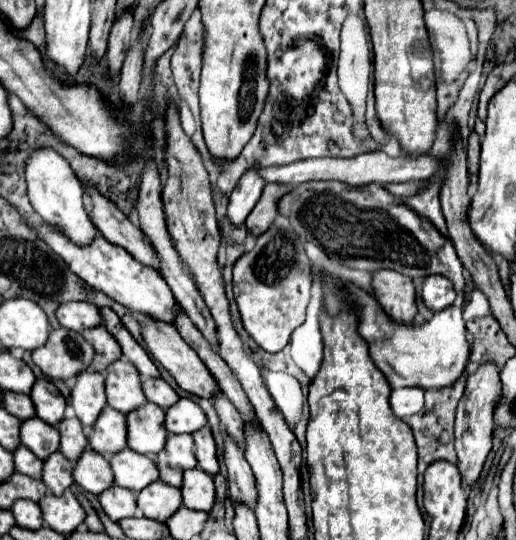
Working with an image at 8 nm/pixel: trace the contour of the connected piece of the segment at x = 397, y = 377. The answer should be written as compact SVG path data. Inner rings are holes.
M324 272L322 288L324 288L324 310L330 316L338 316L340 312L356 312L358 334L368 342L374 364L382 370L392 388L400 386L420 386L424 390L444 388L454 384L464 372L470 346L466 340L466 326L462 322L460 306L452 304L436 312L430 320L422 324L402 324L386 316L386 312L372 294L368 294L366 290L362 290L360 286L342 276Z

